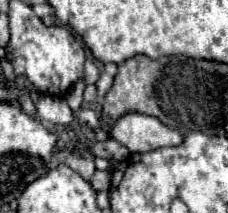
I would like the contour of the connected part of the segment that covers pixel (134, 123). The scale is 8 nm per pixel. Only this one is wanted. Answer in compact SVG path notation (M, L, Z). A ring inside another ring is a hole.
M128 113L116 121L110 129L110 137L126 145L132 153L148 153L158 147L176 147L184 141L178 129L162 125L156 117Z

